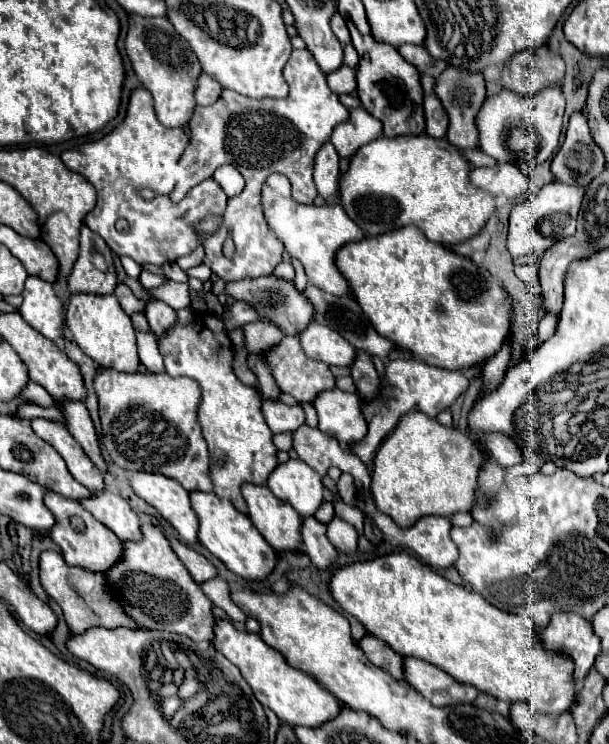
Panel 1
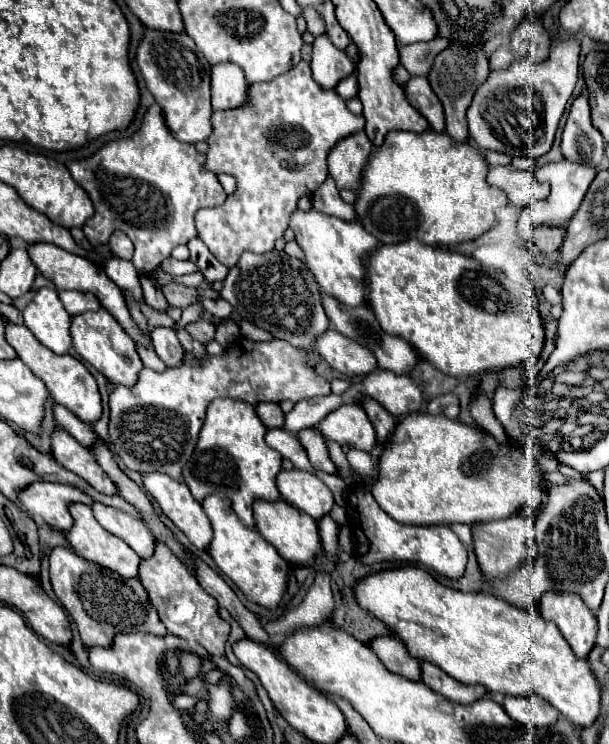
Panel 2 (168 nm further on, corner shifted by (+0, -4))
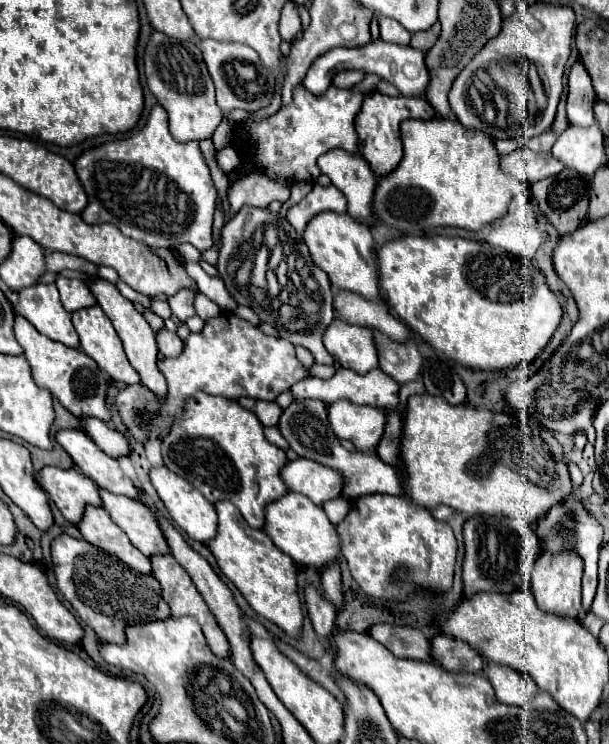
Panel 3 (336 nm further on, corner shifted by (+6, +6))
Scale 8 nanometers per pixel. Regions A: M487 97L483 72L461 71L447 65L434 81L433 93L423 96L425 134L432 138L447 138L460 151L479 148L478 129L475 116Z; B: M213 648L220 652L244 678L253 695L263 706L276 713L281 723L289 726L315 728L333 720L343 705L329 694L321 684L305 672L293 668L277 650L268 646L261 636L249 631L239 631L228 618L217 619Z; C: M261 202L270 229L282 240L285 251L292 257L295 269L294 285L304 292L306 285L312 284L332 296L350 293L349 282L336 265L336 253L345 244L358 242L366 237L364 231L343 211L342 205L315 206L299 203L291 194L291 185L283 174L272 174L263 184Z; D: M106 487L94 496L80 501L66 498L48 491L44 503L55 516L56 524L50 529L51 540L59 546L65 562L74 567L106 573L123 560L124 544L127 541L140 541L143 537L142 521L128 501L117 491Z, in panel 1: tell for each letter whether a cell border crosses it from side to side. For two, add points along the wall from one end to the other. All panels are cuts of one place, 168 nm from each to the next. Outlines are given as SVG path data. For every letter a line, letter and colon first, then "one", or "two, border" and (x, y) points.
A: two, border (432, 93), (439, 99), (448, 116), (445, 137)
B: one
C: two, border (292, 257), (295, 257), (301, 263), (309, 283)
D: two, border (78, 501), (101, 521), (124, 543)

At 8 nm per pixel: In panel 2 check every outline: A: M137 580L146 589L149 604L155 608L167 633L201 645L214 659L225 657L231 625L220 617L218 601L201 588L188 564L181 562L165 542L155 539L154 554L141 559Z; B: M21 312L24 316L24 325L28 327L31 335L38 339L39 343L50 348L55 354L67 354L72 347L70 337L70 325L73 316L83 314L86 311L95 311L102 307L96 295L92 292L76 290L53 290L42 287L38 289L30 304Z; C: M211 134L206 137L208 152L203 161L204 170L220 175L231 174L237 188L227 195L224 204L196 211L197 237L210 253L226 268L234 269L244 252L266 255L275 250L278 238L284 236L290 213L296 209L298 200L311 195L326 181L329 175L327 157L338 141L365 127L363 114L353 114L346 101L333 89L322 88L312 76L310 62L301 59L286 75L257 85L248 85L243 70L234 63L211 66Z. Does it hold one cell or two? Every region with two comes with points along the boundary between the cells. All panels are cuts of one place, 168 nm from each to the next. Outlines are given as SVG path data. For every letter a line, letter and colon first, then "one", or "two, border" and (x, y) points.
A: one
B: two, border (57, 291), (58, 299), (72, 316)
C: two, border (250, 86), (246, 92), (246, 98), (238, 105), (228, 109), (213, 111)

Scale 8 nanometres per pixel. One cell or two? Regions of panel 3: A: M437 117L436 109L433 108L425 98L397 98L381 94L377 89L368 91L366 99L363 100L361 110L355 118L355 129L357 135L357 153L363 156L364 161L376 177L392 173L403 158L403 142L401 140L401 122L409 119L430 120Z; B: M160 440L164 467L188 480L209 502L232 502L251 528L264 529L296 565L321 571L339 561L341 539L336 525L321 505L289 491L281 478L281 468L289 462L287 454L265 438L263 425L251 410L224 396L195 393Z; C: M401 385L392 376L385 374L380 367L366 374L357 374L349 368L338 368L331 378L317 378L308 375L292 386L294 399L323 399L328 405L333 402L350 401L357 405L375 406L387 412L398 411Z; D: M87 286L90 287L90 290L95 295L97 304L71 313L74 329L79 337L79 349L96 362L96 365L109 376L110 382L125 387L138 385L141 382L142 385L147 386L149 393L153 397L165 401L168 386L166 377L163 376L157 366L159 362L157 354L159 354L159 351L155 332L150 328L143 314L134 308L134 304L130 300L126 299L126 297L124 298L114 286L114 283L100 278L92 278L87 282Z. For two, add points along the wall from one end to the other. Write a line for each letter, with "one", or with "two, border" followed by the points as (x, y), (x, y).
A: one
B: two, border (288, 492), (275, 499), (264, 510), (264, 528)
C: one
D: two, border (98, 303), (111, 321), (121, 341), (125, 356), (141, 381)

